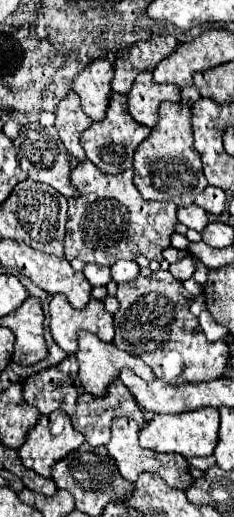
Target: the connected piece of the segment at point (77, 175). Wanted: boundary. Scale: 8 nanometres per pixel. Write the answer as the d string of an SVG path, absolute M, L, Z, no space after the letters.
M84 159L78 167L70 173L72 185L80 191L80 197L68 199L68 223L66 223L66 239L64 239L64 257L72 261L74 257L84 263L98 263L98 265L114 265L118 259L136 259L140 255L148 257L150 261L162 261L162 251L170 245L170 235L176 225L176 205L172 203L158 203L146 201L136 185L132 183L132 169L122 171L118 175L102 173L92 161Z

